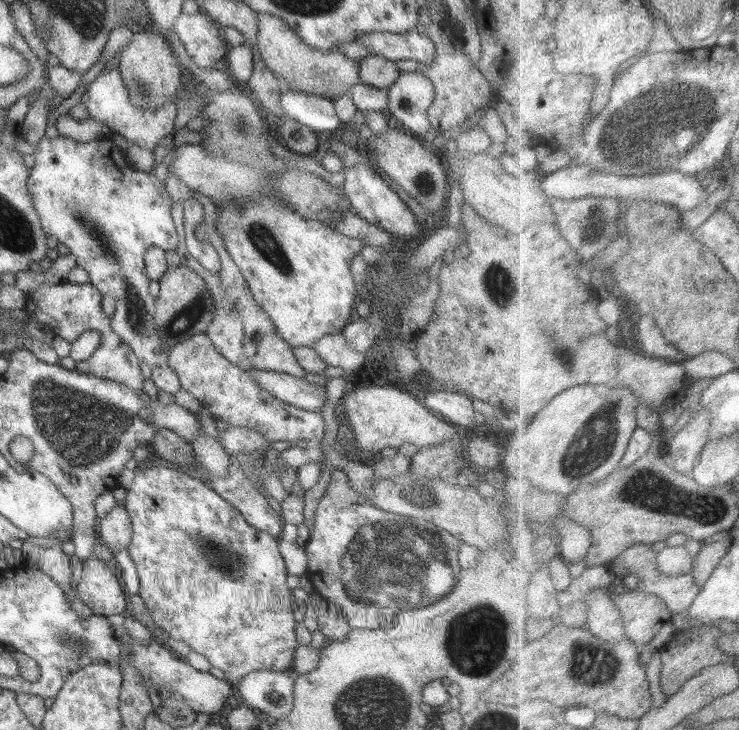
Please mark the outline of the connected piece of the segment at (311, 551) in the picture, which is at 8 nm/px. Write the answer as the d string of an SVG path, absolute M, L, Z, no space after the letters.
M334 468L332 474L330 474L330 484L328 484L314 512L312 532L310 533L305 547L308 565L306 576L313 584L314 592L318 593L320 597L323 597L324 601L334 602L334 604L344 612L344 616L346 616L346 620L348 620L348 624L351 625L351 628L360 629L360 631L384 628L385 626L392 625L396 621L397 613L401 610L407 611L434 604L436 601L439 601L440 598L444 598L448 593L452 592L455 583L459 581L458 578L462 578L462 569L464 568L460 567L460 572L454 572L452 566L448 564L448 560L444 558L444 554L446 554L446 552L444 552L444 542L442 542L442 538L438 538L438 536L450 536L450 533L438 527L434 528L434 525L428 528L428 522L420 523L420 521L406 518L404 515L397 515L386 512L384 509L376 508L376 506L368 504L365 499L357 501L357 499L355 499L357 494L347 488L345 481L347 481L346 473L344 473L342 469L338 470Z

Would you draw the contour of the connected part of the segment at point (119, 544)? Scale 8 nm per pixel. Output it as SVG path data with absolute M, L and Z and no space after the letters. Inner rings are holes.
M117 504L106 516L100 517L96 532L102 536L106 545L115 554L117 550L129 547L132 536L132 525L126 507Z

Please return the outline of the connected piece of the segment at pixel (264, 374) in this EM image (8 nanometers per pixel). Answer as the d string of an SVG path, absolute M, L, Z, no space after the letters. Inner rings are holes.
M266 370L249 372L258 381L258 387L285 404L314 413L321 413L327 404L326 387L319 381L310 383L305 378L296 380L292 375Z

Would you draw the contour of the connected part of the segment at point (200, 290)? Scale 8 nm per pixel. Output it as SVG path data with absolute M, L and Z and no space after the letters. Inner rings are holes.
M179 265L177 268L169 267L158 282L160 296L155 298L153 324L163 344L171 349L205 332L213 320L213 301L204 280L190 268Z

